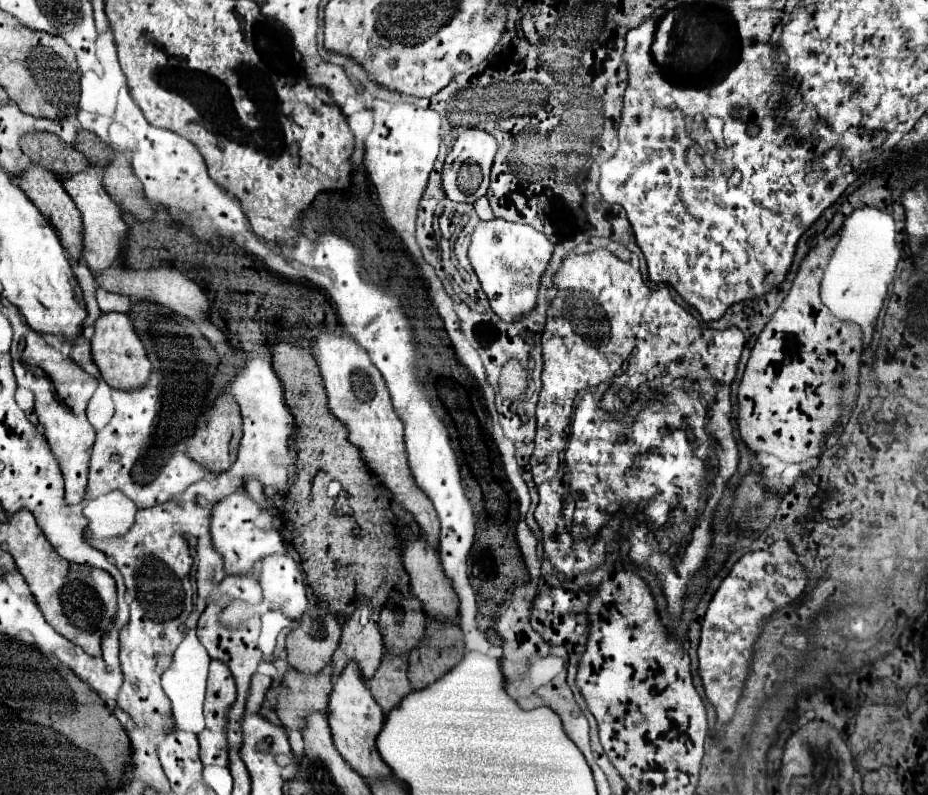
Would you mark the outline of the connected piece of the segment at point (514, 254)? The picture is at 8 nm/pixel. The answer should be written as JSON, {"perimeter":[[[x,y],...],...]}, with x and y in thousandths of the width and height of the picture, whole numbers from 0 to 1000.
{"perimeter":[[[530,275],[519,278],[513,286],[504,323],[519,356],[530,391],[545,406],[554,406],[575,391],[580,381],[582,351],[595,326],[595,318],[597,308],[586,293],[578,291],[575,286],[547,281],[543,275]]]}

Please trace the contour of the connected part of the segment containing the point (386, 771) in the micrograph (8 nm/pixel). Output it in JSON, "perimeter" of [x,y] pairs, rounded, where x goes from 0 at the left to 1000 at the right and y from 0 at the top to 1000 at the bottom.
{"perimeter":[[[375,834],[371,847],[360,857],[353,887],[353,909],[358,917],[360,937],[366,945],[369,955],[392,980],[422,980],[422,967],[412,957],[405,942],[405,927],[414,912],[414,894],[401,879],[394,857],[390,854],[386,836]]]}

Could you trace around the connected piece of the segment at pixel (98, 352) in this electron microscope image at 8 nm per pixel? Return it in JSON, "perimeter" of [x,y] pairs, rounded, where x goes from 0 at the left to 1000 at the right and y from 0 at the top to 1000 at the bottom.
{"perimeter":[[[114,394],[108,396],[106,404],[101,406],[101,421],[97,426],[99,431],[99,449],[101,457],[108,464],[110,477],[129,492],[144,492],[147,487],[155,487],[162,477],[162,452],[157,447],[157,439],[151,429],[151,424],[144,416],[142,404],[134,394]]]}

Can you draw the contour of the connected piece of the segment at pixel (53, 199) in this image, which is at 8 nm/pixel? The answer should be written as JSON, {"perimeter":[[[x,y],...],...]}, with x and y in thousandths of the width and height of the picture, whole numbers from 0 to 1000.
{"perimeter":[[[34,208],[30,215],[24,218],[24,223],[19,223],[19,233],[32,248],[32,253],[45,265],[45,270],[52,275],[52,281],[58,286],[58,291],[63,293],[75,326],[91,331],[91,326],[88,326],[88,270],[86,270],[84,260],[80,258],[78,248],[69,240],[67,230],[60,223],[56,223],[56,218],[52,218],[50,213]]]}

